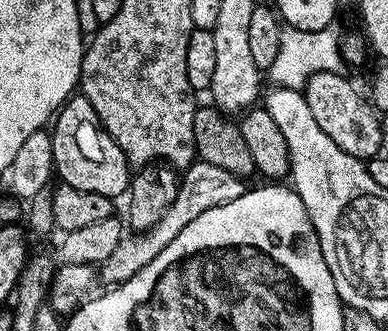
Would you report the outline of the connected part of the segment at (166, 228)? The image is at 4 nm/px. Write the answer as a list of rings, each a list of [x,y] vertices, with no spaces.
[[[195,161],[184,168],[175,201],[171,201],[171,209],[167,209],[167,213],[159,217],[159,221],[150,231],[126,234],[119,241],[115,253],[111,253],[111,257],[107,257],[107,261],[100,264],[100,282],[105,282],[105,285],[126,283],[131,277],[135,277],[135,273],[139,273],[139,269],[143,269],[143,265],[151,265],[151,261],[155,261],[155,257],[159,257],[159,253],[163,253],[163,249],[167,249],[167,245],[171,245],[171,241],[175,241],[175,237],[179,237],[179,233],[183,233],[183,229],[187,229],[187,225],[195,221],[195,217],[199,217],[199,213],[207,213],[207,209],[227,205],[227,201],[235,201],[235,197],[239,197],[246,190],[247,183],[242,176],[227,173],[227,169],[219,169],[216,165]]]

